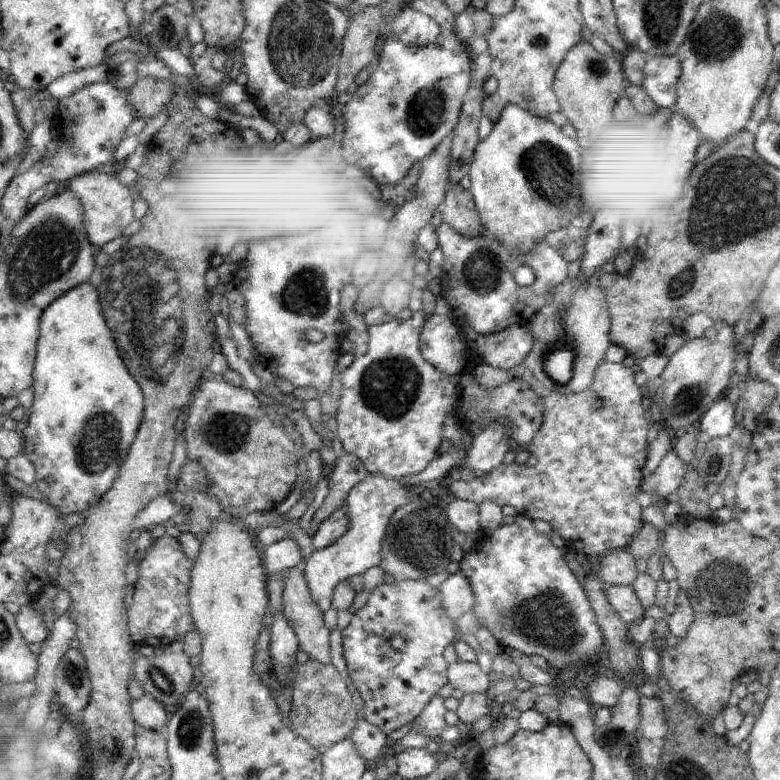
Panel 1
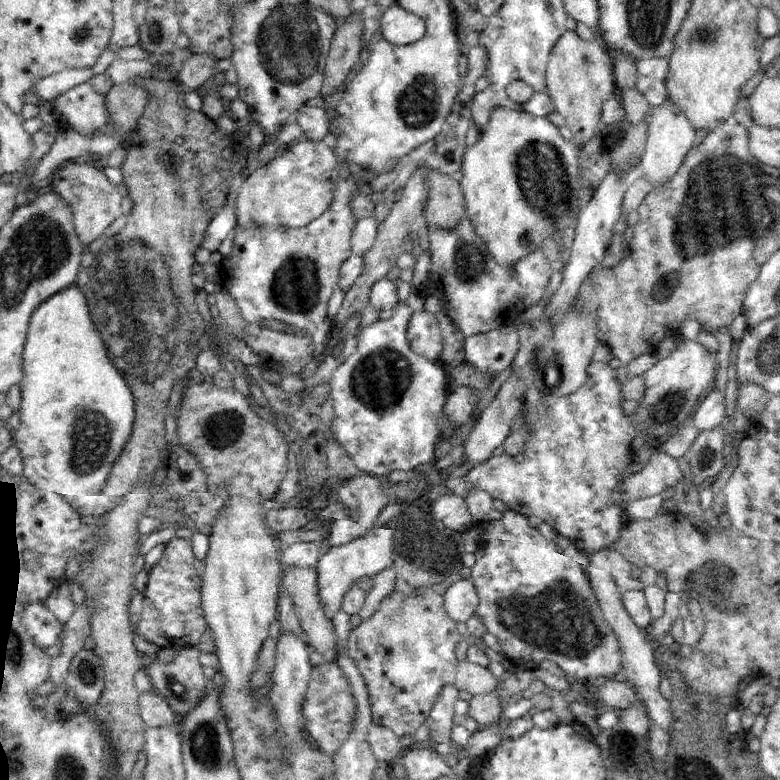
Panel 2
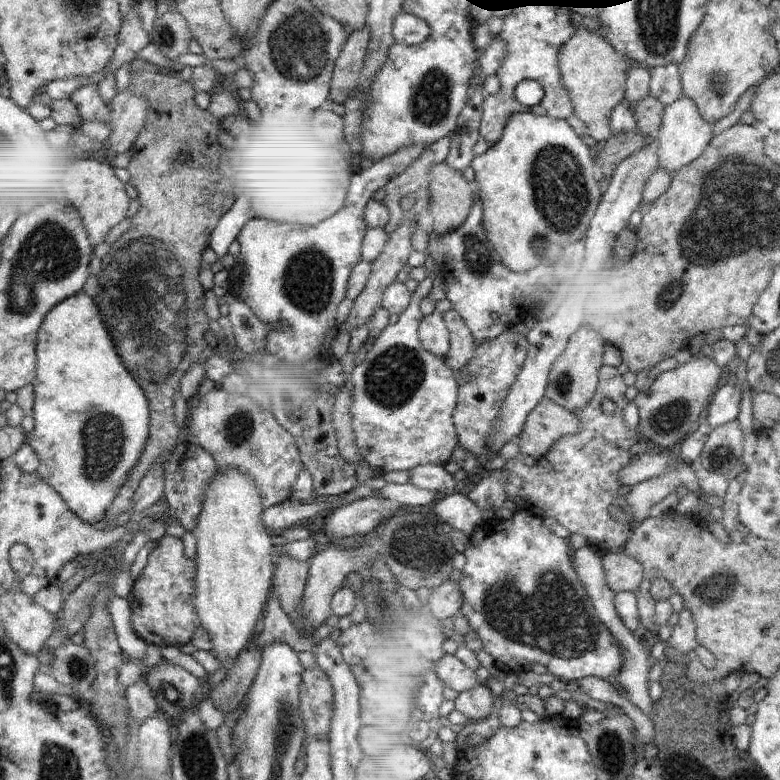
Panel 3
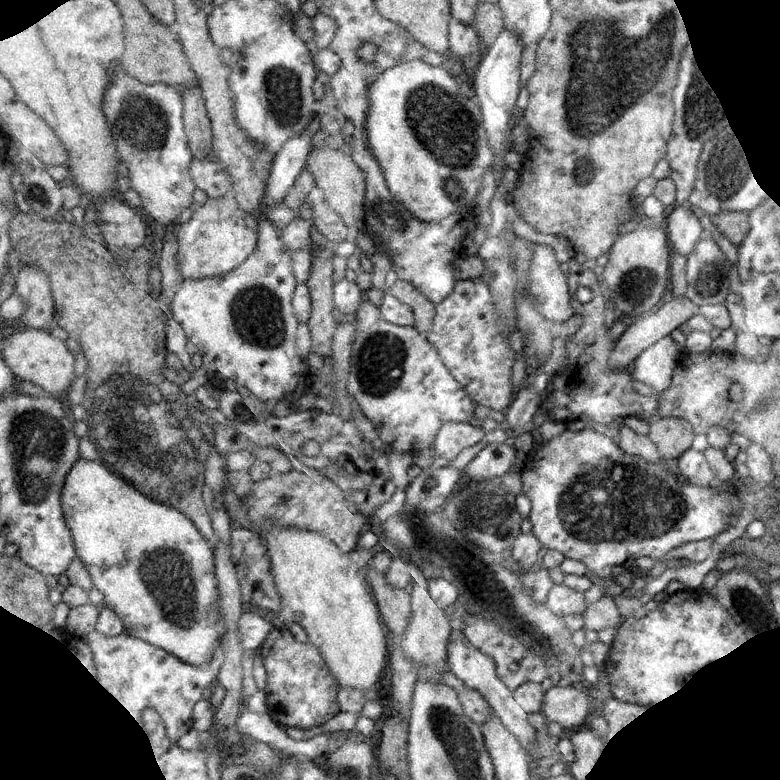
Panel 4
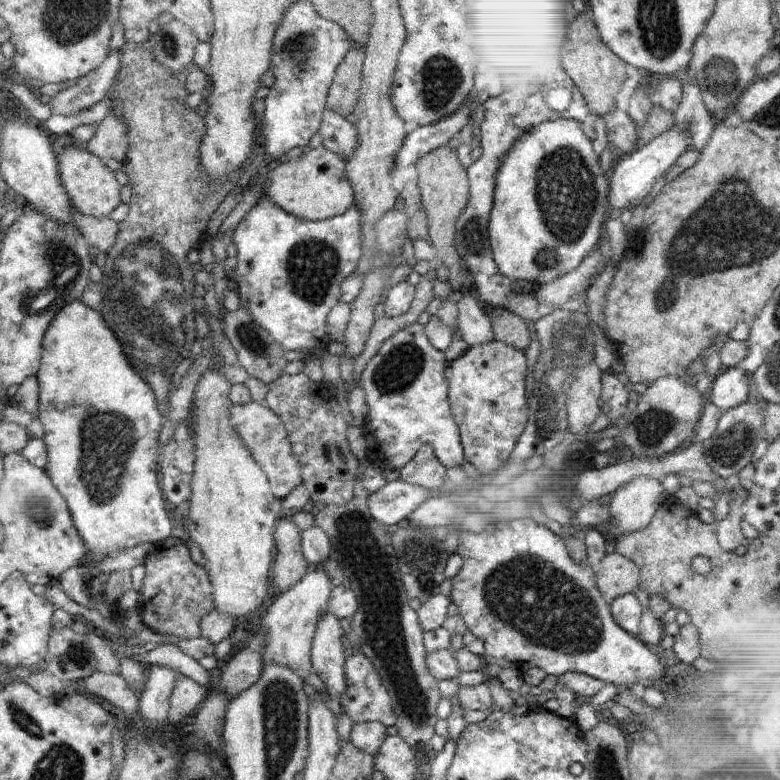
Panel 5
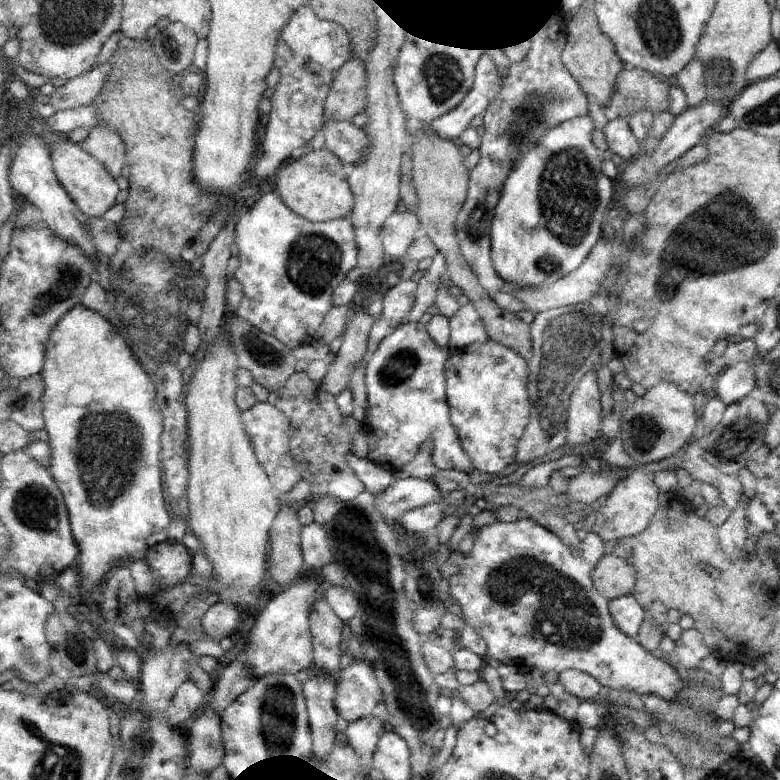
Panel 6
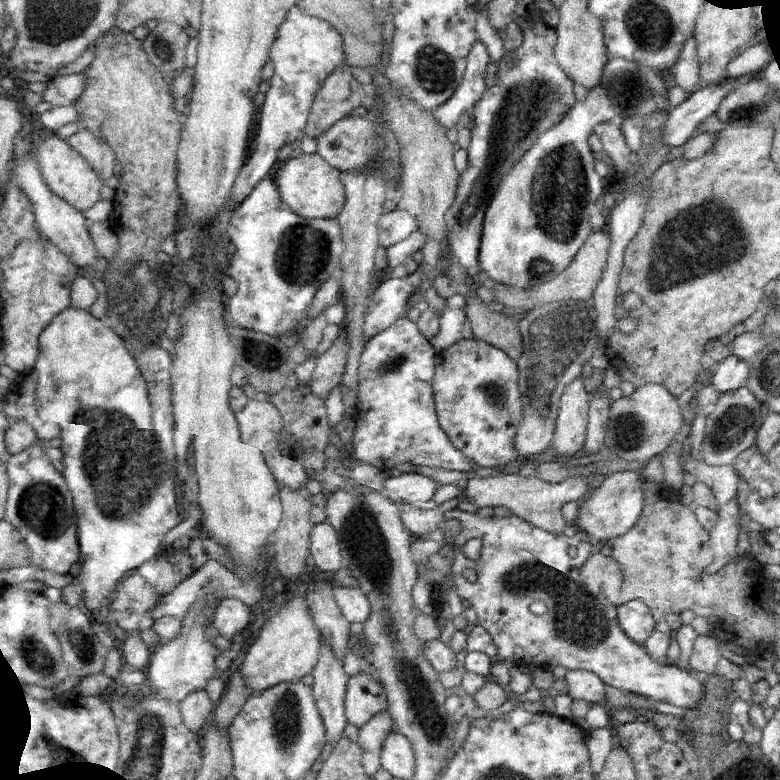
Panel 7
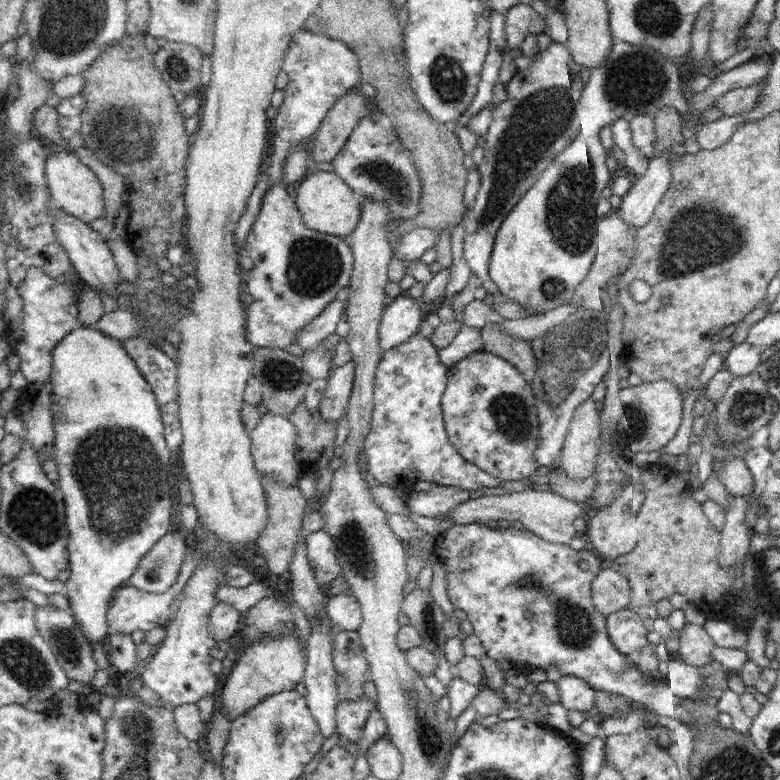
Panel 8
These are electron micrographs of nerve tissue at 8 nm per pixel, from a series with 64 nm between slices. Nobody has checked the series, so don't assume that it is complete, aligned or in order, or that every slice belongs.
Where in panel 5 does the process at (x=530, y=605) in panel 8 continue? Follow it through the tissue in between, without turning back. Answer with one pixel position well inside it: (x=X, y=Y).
(x=520, y=592)

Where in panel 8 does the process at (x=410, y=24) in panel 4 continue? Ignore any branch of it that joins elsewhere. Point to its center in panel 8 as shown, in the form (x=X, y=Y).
(x=588, y=15)

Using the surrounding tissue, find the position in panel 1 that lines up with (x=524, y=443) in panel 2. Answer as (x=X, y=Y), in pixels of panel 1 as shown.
(x=535, y=445)

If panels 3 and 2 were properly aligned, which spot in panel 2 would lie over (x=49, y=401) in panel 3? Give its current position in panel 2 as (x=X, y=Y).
(x=38, y=399)

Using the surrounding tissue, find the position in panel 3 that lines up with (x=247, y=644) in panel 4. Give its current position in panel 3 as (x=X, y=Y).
(x=143, y=537)

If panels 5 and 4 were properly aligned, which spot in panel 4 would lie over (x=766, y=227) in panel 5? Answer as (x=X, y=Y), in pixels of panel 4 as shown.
(x=639, y=62)

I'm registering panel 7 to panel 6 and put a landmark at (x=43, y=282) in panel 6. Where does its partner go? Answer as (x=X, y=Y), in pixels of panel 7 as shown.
(x=33, y=279)

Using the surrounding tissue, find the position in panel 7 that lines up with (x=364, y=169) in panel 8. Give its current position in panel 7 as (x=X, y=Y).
(x=352, y=154)

